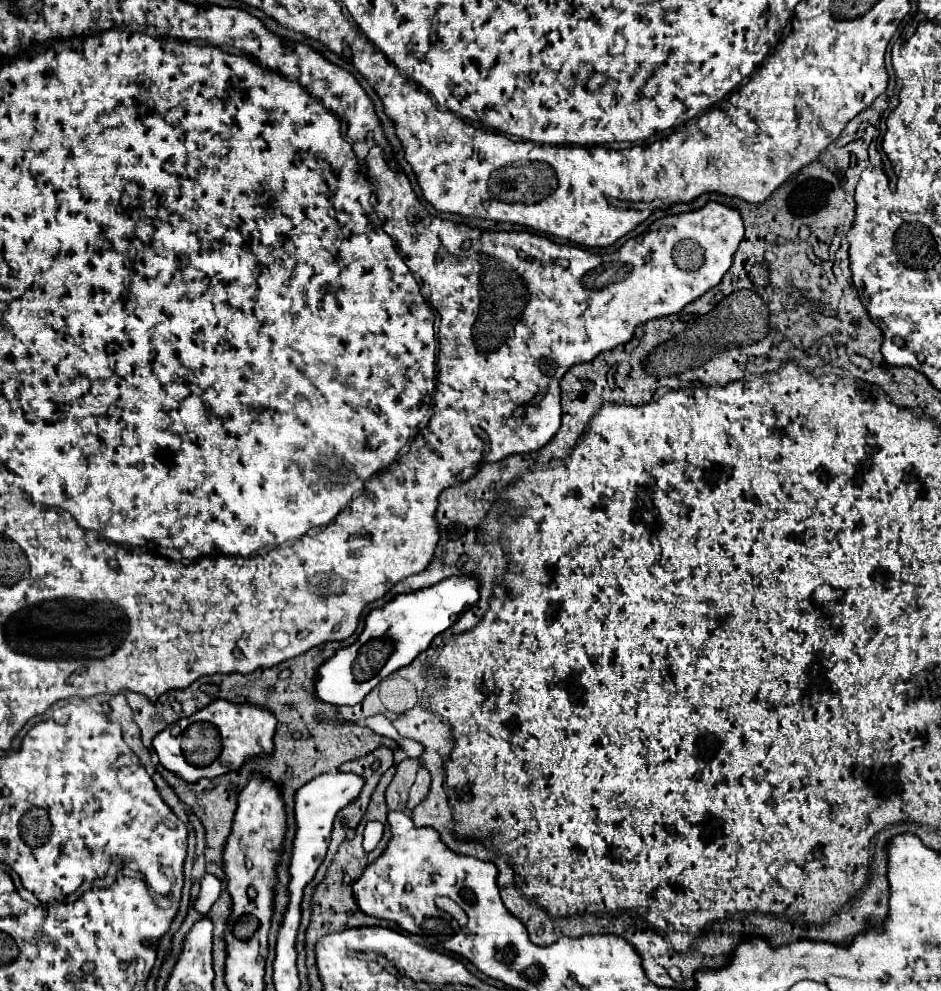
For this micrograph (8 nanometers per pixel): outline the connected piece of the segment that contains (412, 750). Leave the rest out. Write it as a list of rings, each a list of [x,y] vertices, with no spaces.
[[[396,735],[394,737],[394,741],[398,743],[398,747],[400,747],[400,751],[406,755],[406,757],[410,757],[410,759],[418,759],[420,757],[420,753],[424,751],[422,747],[422,743],[418,743],[418,741],[412,741],[412,739],[408,739],[408,737],[400,737],[400,735]]]

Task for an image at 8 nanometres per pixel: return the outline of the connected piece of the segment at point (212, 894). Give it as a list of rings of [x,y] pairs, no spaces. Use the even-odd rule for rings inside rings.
[[[204,875],[202,881],[200,881],[200,893],[198,893],[198,899],[196,899],[196,903],[200,903],[200,907],[196,907],[196,909],[206,911],[206,907],[202,907],[202,903],[204,905],[214,903],[218,899],[220,891],[222,891],[222,883],[212,875]]]

